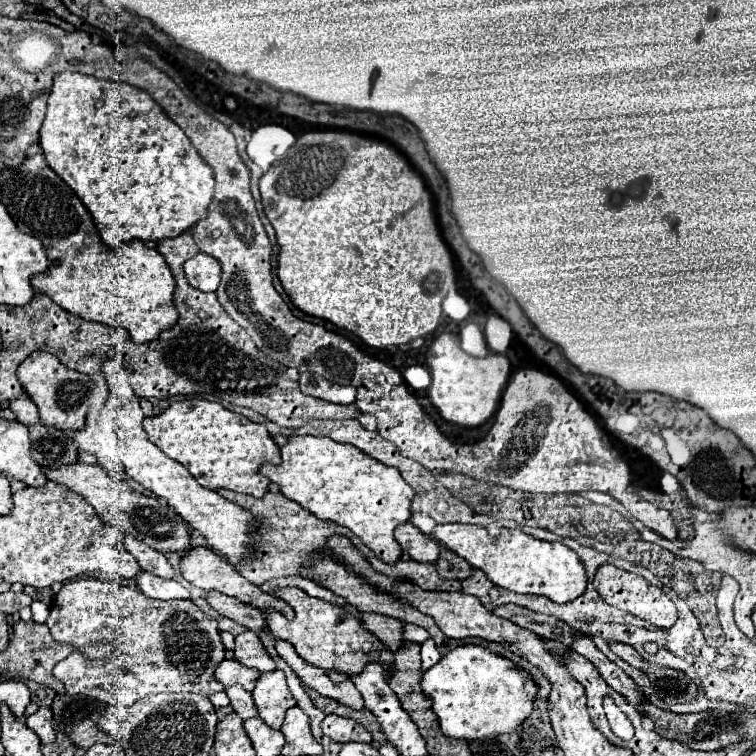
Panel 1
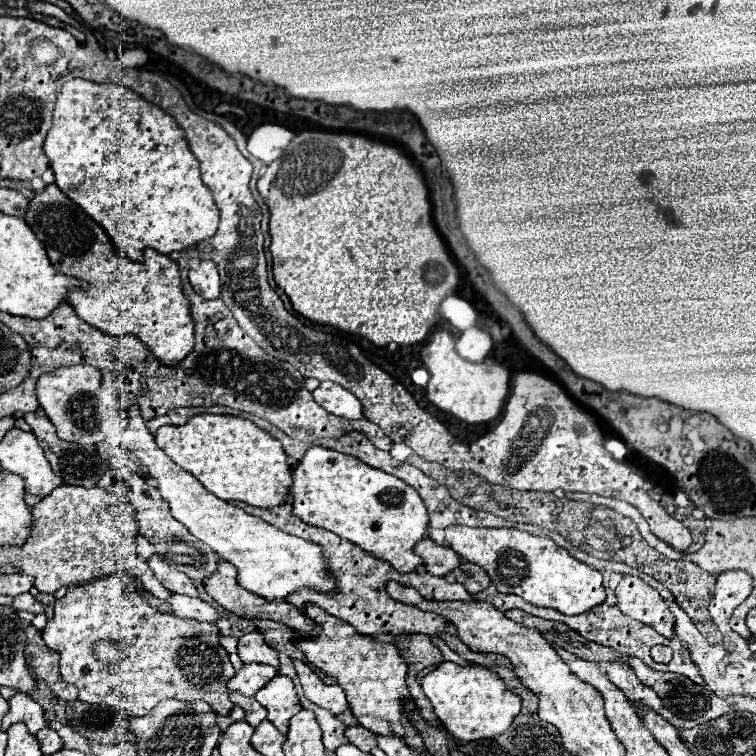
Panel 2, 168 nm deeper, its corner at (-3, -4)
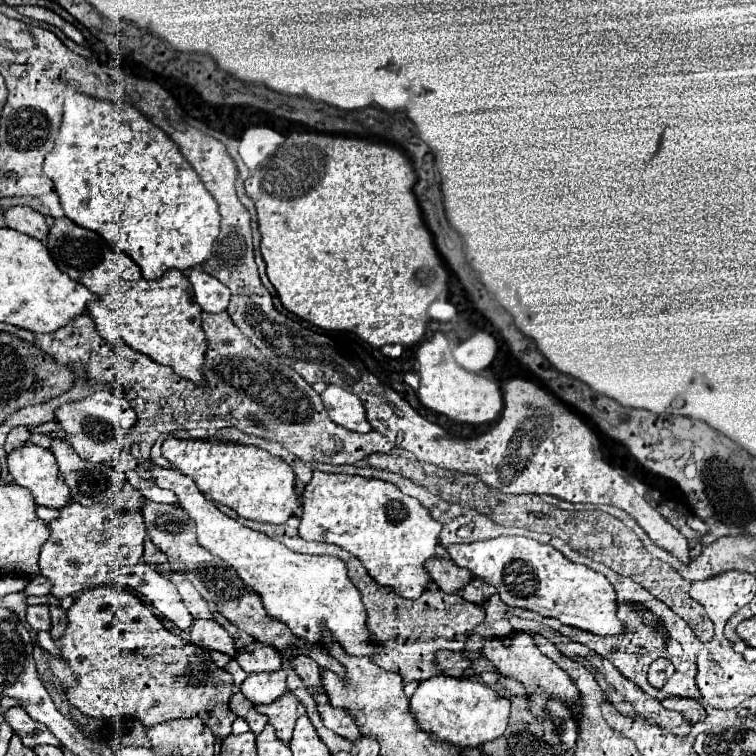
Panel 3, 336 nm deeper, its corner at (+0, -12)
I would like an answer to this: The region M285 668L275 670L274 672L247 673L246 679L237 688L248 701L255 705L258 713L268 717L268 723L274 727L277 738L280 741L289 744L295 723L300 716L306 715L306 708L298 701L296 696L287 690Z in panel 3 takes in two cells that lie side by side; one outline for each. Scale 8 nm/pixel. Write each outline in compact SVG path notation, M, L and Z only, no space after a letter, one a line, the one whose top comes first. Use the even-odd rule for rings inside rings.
M285 668L274 672L247 673L246 679L237 688L252 704L270 704L286 692Z
M287 689L274 702L257 704L255 709L258 713L268 717L268 723L274 727L277 738L286 744L289 744L293 736L298 718L306 715L305 706Z

